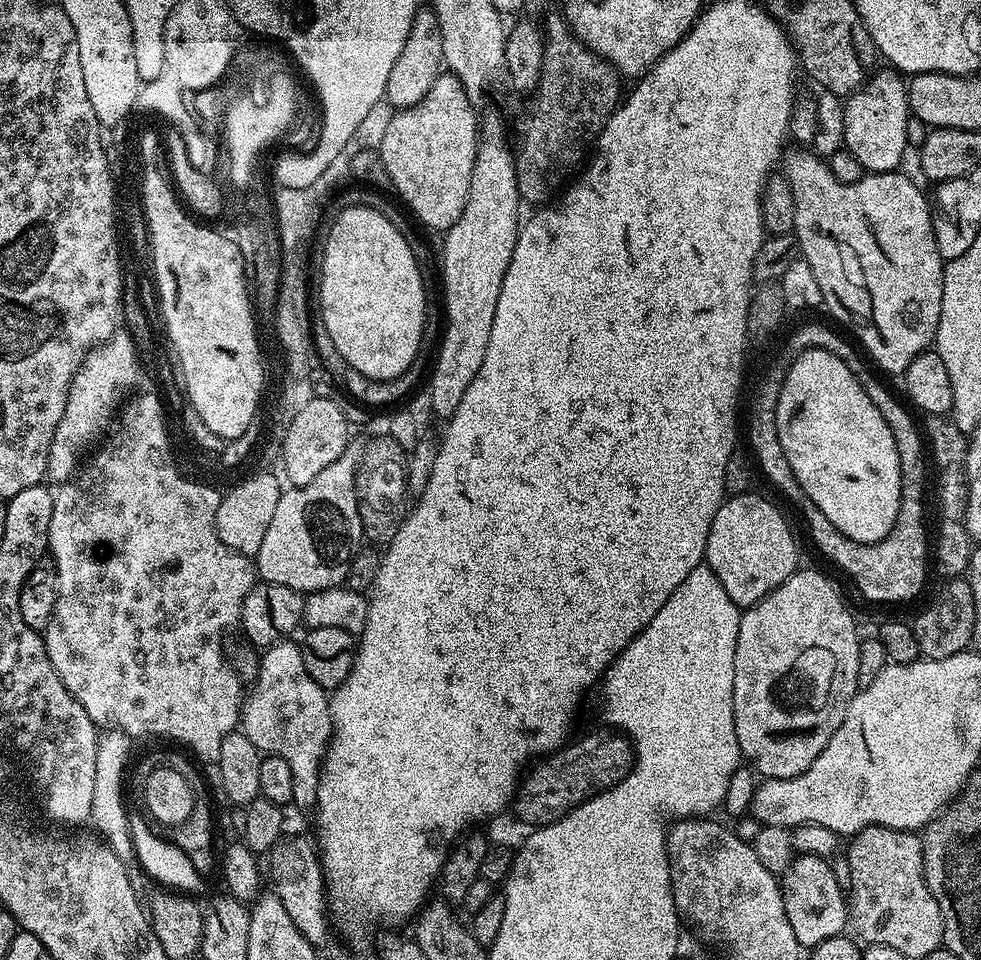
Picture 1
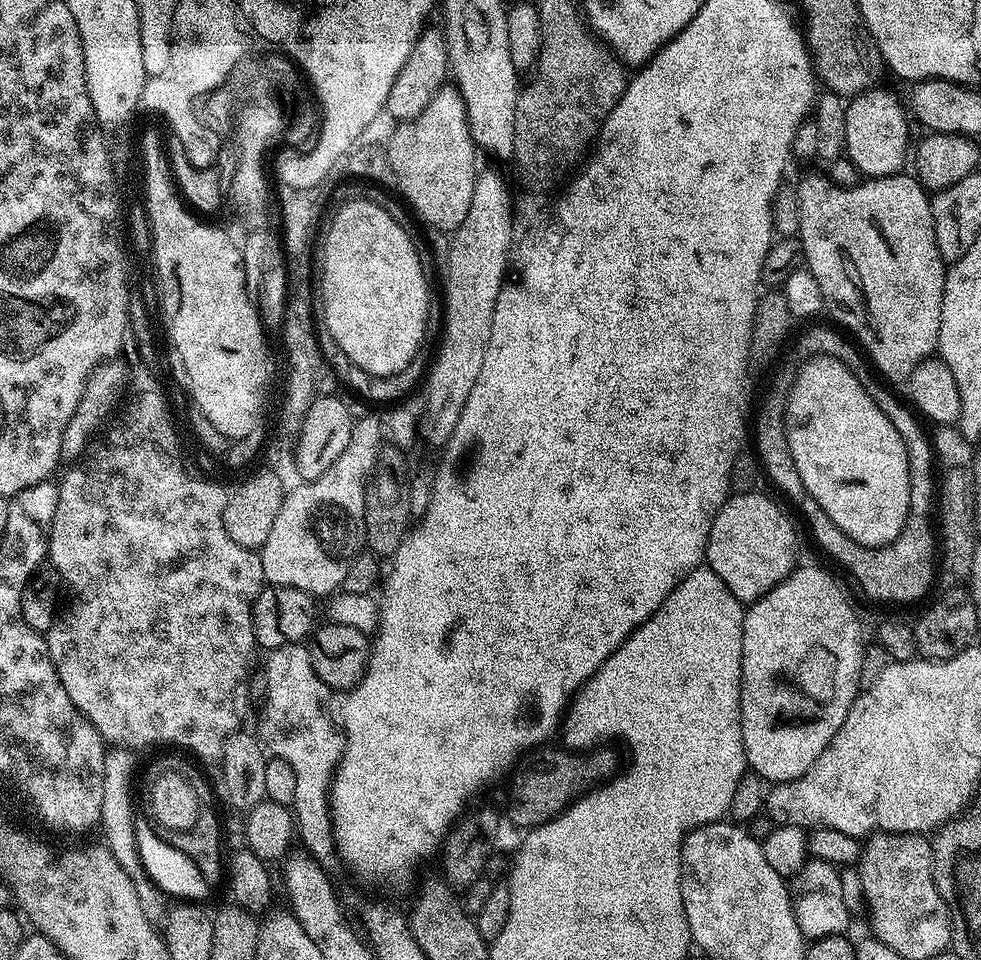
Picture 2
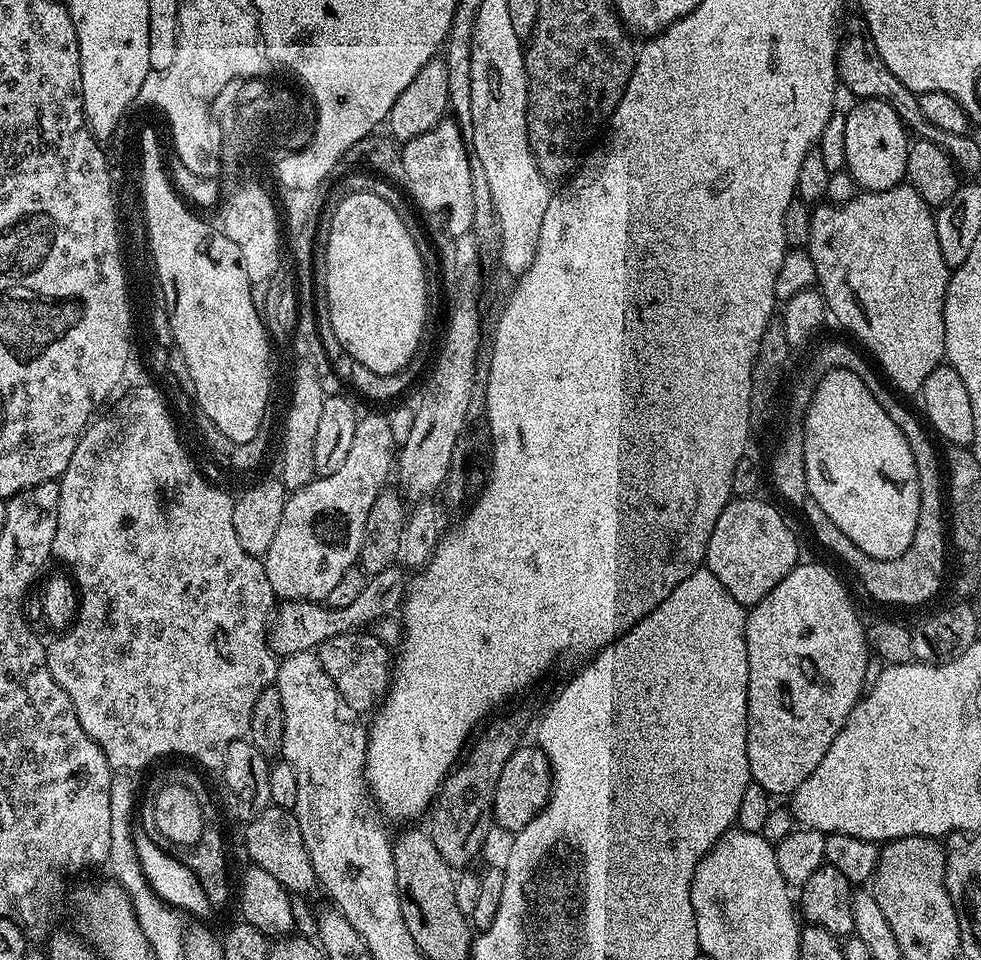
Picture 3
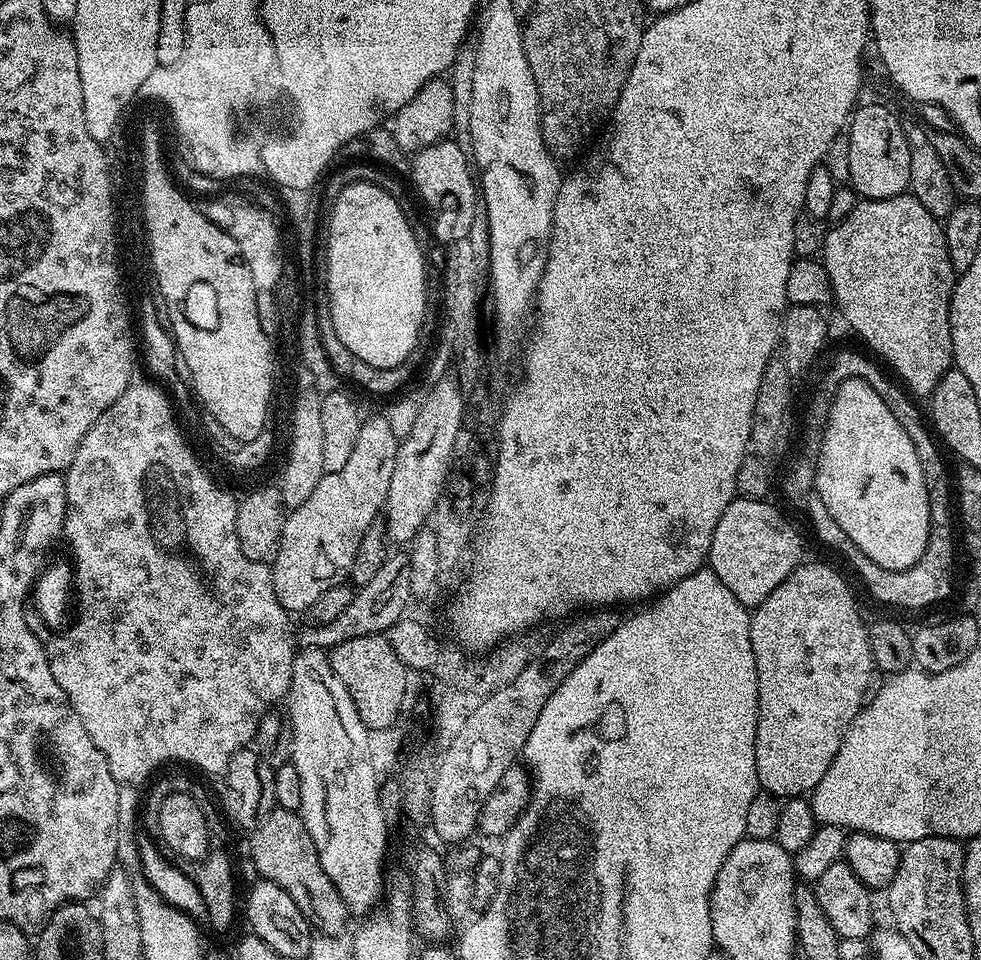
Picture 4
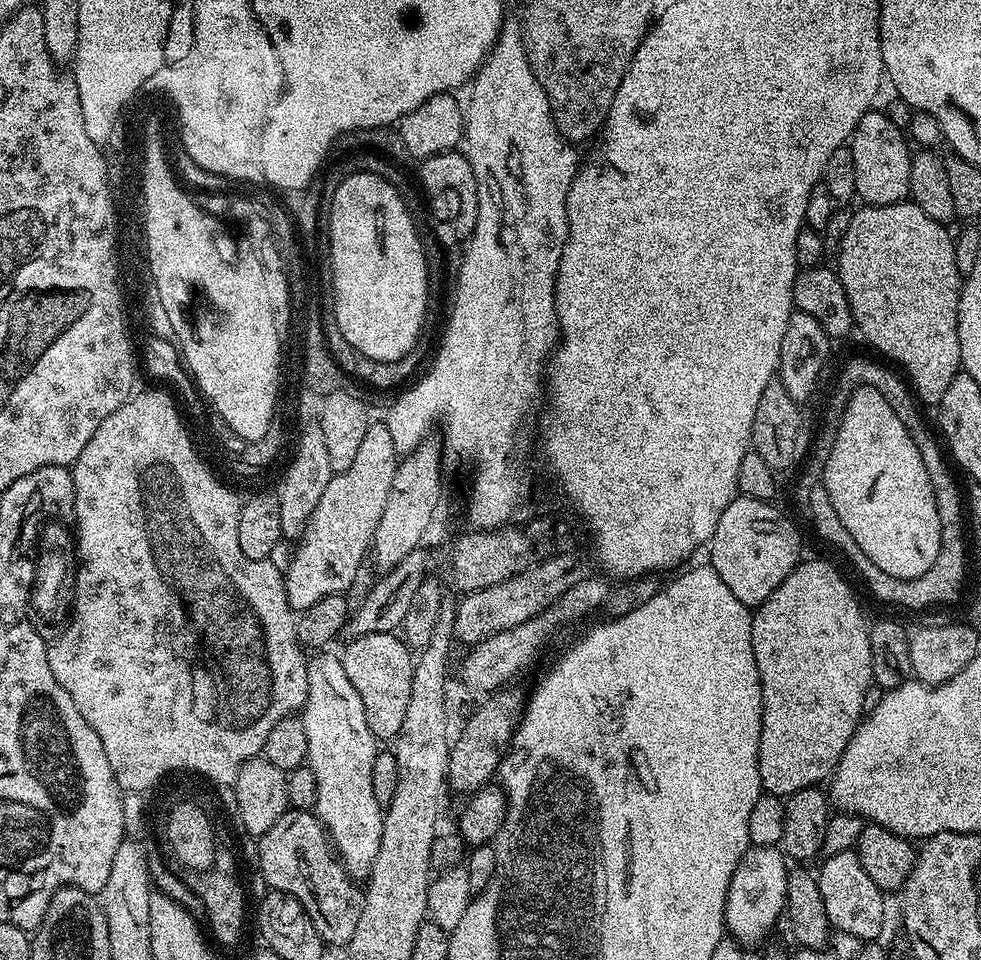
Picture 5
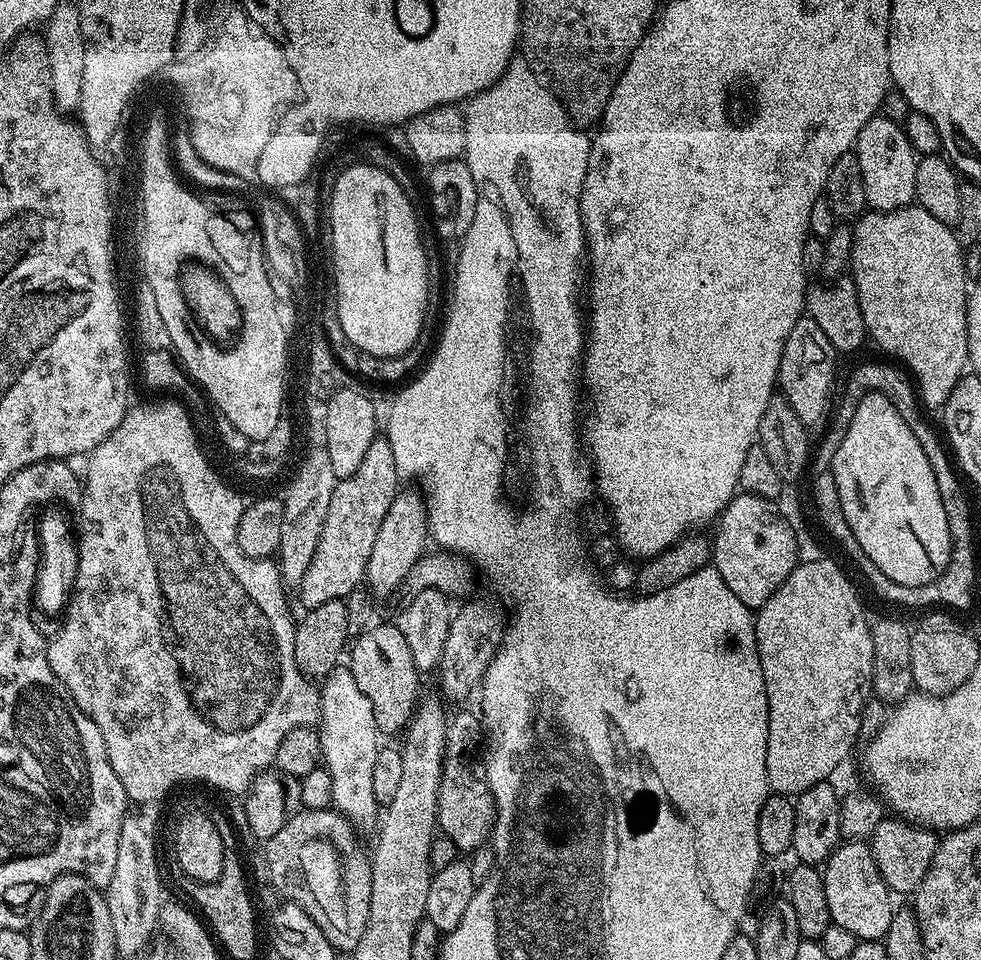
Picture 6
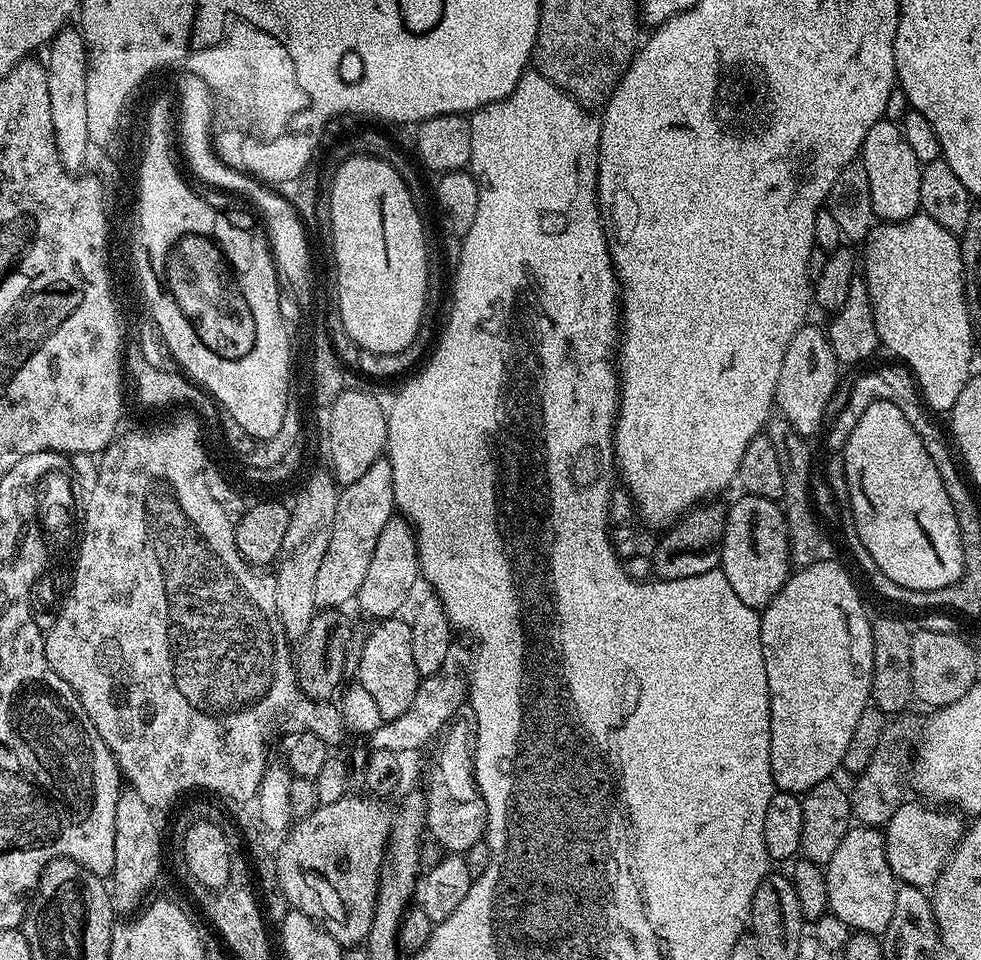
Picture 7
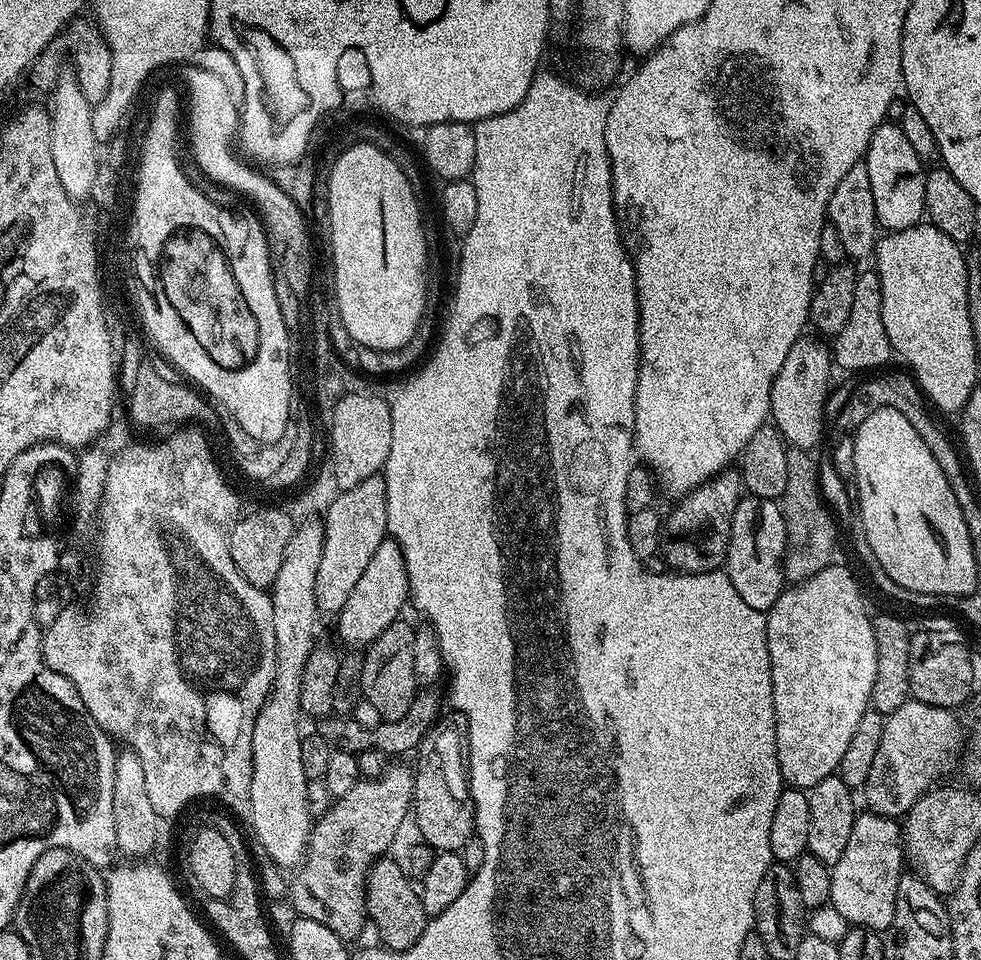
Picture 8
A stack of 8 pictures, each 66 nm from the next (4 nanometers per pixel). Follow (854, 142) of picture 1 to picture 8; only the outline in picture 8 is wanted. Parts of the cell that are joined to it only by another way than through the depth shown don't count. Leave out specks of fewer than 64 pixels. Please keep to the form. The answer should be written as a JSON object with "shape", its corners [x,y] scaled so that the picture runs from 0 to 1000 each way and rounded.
{"shape":[[[902,127],[895,130],[885,149],[880,168],[887,177],[887,198],[891,198],[893,231],[905,242],[924,240],[943,228],[942,207],[944,206],[943,168],[932,160],[924,140],[919,140],[916,128]]]}

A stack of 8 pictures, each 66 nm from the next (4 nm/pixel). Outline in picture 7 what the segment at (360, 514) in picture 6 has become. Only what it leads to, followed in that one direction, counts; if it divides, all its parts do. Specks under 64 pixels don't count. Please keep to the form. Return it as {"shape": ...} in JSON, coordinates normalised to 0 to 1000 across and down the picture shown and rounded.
{"shape":[[[388,477],[365,498],[365,502],[354,505],[345,516],[345,527],[340,531],[340,552],[336,556],[336,569],[332,569],[332,581],[324,594],[320,610],[320,627],[326,635],[347,635],[354,625],[358,626],[373,602],[381,568],[385,556],[402,540],[402,492],[393,477]]]}

